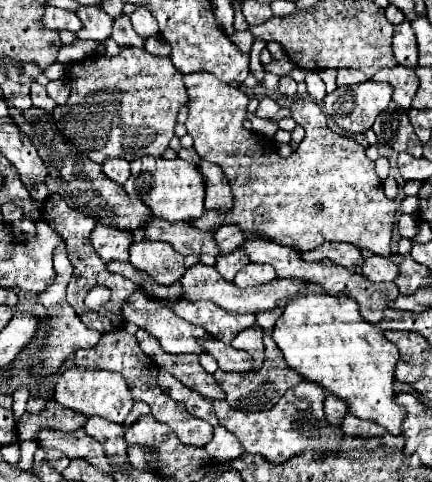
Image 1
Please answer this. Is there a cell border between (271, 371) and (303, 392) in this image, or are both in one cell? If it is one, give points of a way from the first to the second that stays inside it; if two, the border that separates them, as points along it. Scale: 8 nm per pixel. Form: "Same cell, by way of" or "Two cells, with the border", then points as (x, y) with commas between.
Two cells, with the border (225, 400), (232, 409), (240, 411), (267, 410), (267, 408), (274, 407), (288, 389), (295, 387), (303, 380)

